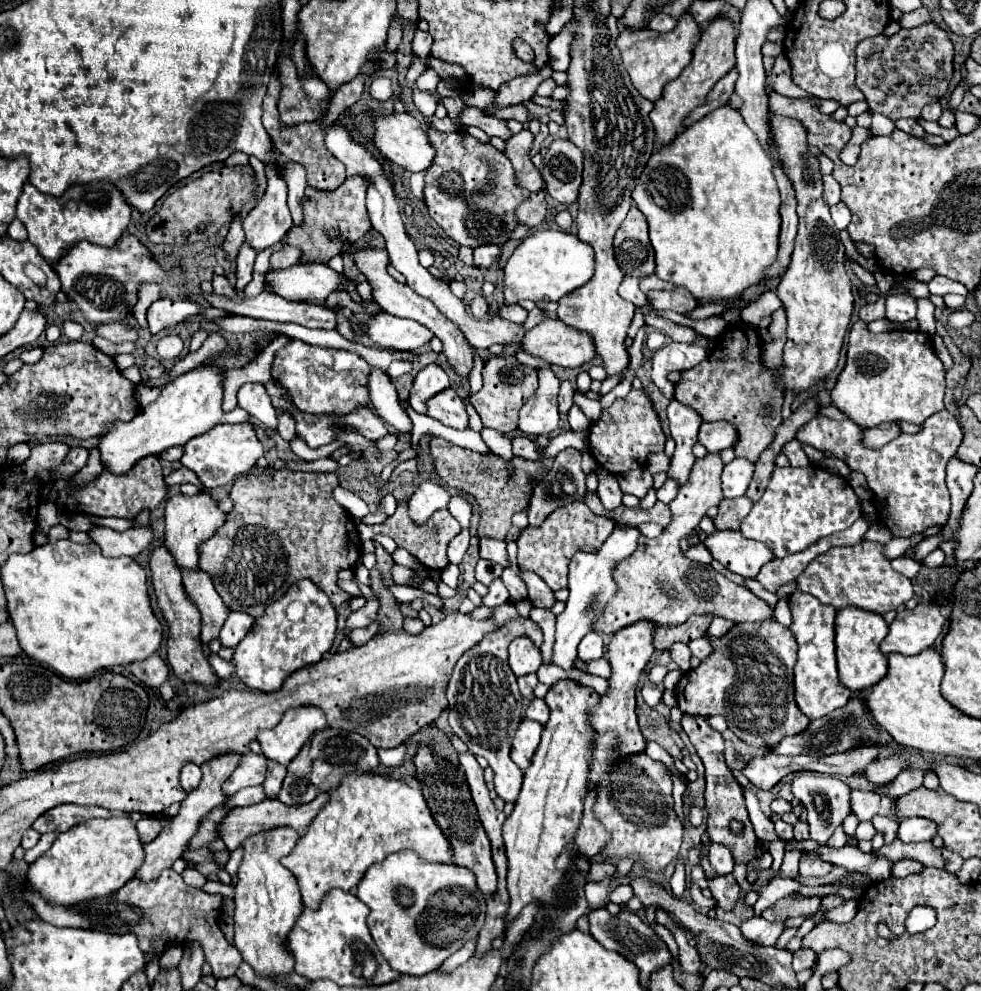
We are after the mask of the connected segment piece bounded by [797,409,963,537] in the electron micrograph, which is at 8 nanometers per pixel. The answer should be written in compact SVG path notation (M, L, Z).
M947 409L931 415L923 423L921 433L901 435L881 449L869 449L863 445L863 429L859 425L851 423L849 419L831 421L821 413L817 413L797 433L797 439L803 445L811 445L819 451L831 451L853 471L865 475L867 485L873 491L875 505L879 507L883 517L889 517L883 519L883 523L893 537L911 537L915 533L923 533L933 525L943 527L949 521L951 501L945 485L945 465L955 455L961 437L961 427Z

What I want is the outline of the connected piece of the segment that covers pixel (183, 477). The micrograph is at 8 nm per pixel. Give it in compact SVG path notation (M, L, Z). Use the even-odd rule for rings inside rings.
M181 467L179 471L173 471L169 477L165 479L171 479L171 481L187 481L187 483L193 483L199 487L199 479L195 479L195 475L191 475L191 471L187 471L185 467Z

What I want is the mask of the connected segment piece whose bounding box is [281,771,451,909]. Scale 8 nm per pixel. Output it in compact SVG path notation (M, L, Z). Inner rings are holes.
M363 771L349 773L341 781L343 783L339 783L339 787L331 791L329 801L321 807L321 811L311 821L307 831L299 837L295 849L281 861L283 867L287 867L297 877L305 907L317 909L323 895L329 889L339 887L339 889L351 891L361 881L369 865L381 863L387 855L403 851L403 849L413 849L423 859L433 863L451 861L451 847L447 847L447 839L443 831L435 827L435 819L431 819L431 811L427 811L427 801L423 799L419 789L413 789L407 783L397 779L389 779L377 773L363 773Z

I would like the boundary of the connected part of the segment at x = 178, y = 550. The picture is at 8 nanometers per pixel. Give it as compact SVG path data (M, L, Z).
M197 493L193 497L189 495L173 495L165 503L165 547L171 551L179 567L187 569L197 569L199 561L199 545L213 537L217 529L225 523L225 513L219 509L219 503L207 495L207 493Z

